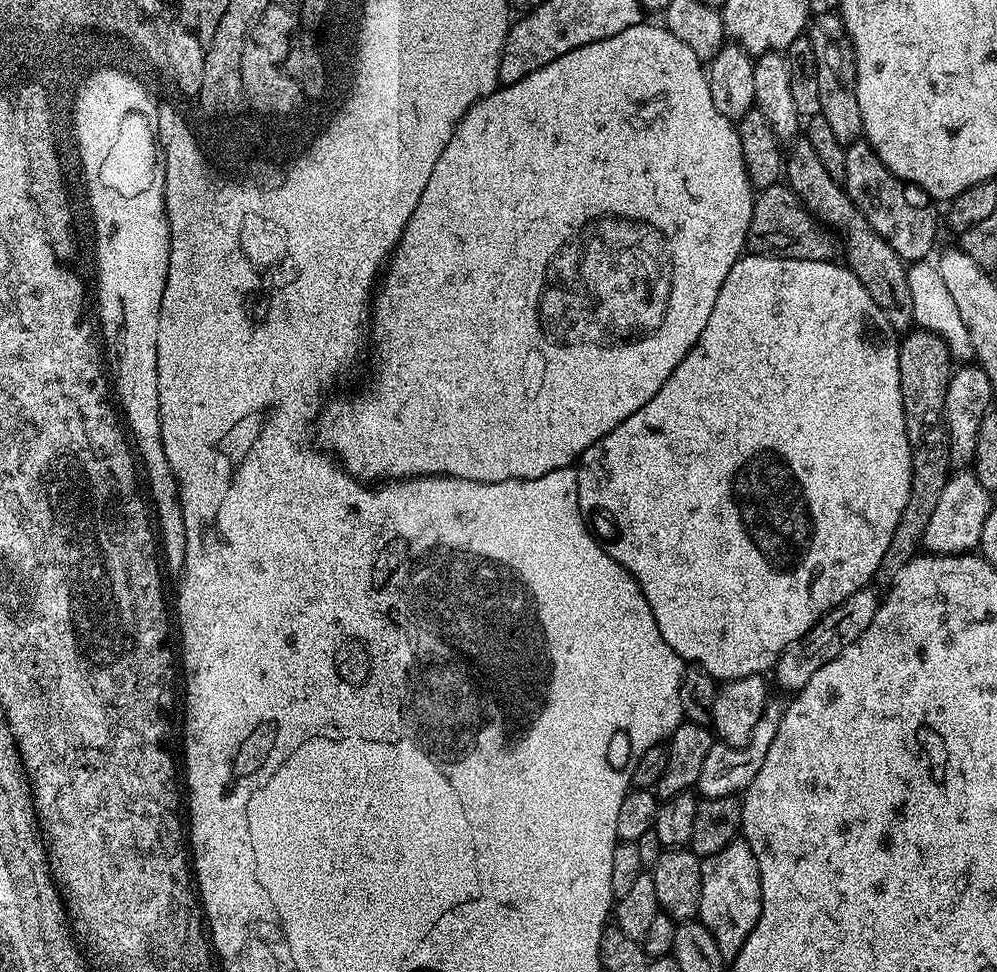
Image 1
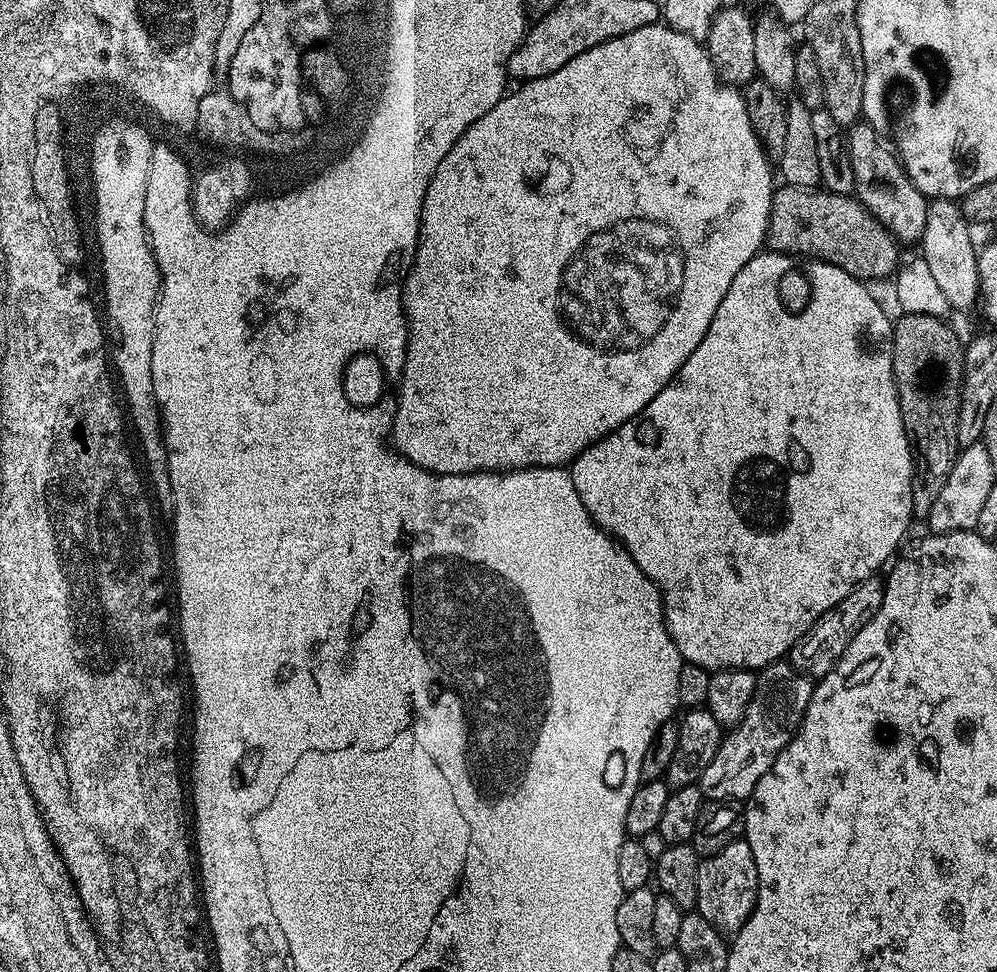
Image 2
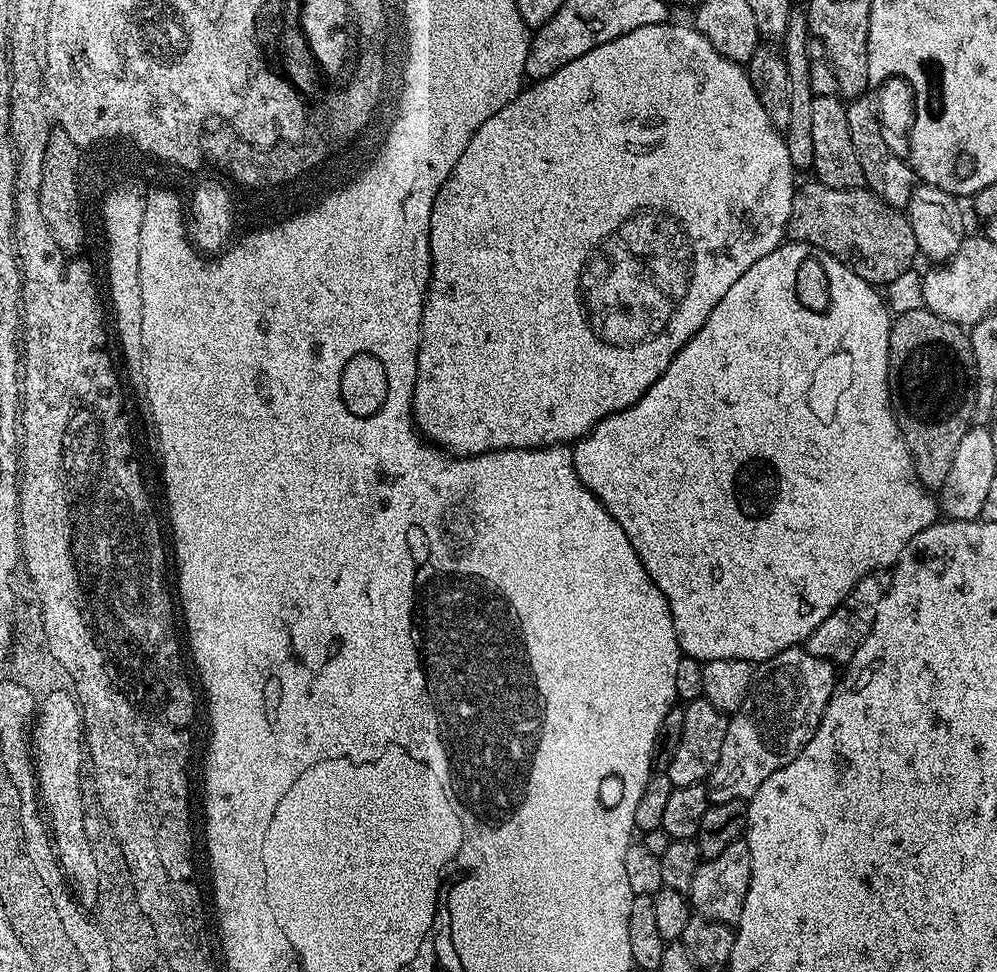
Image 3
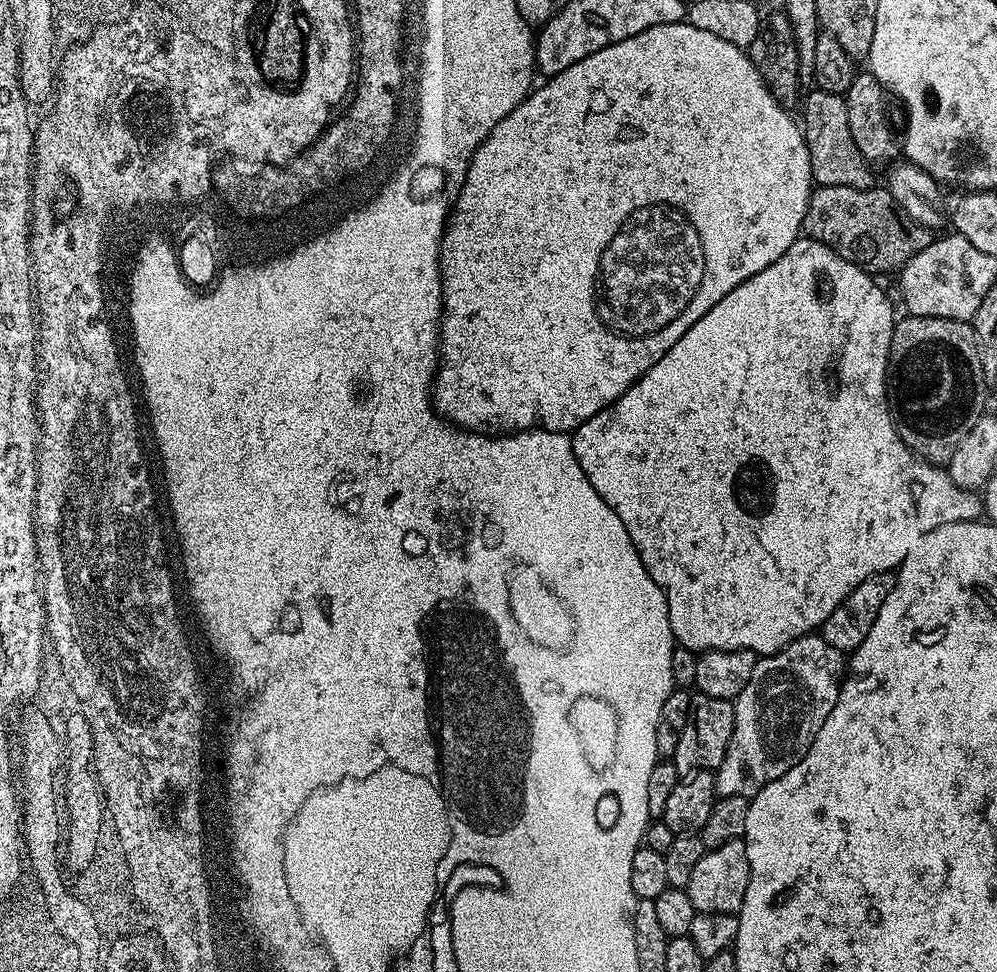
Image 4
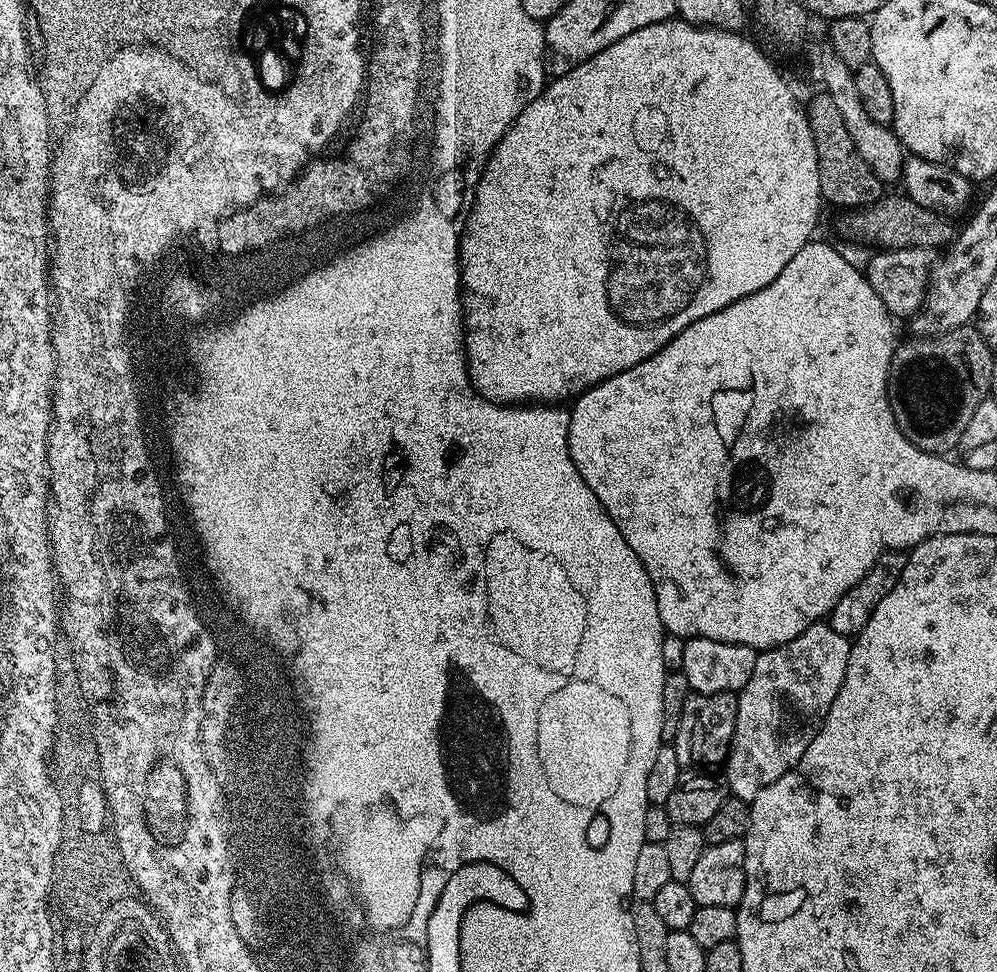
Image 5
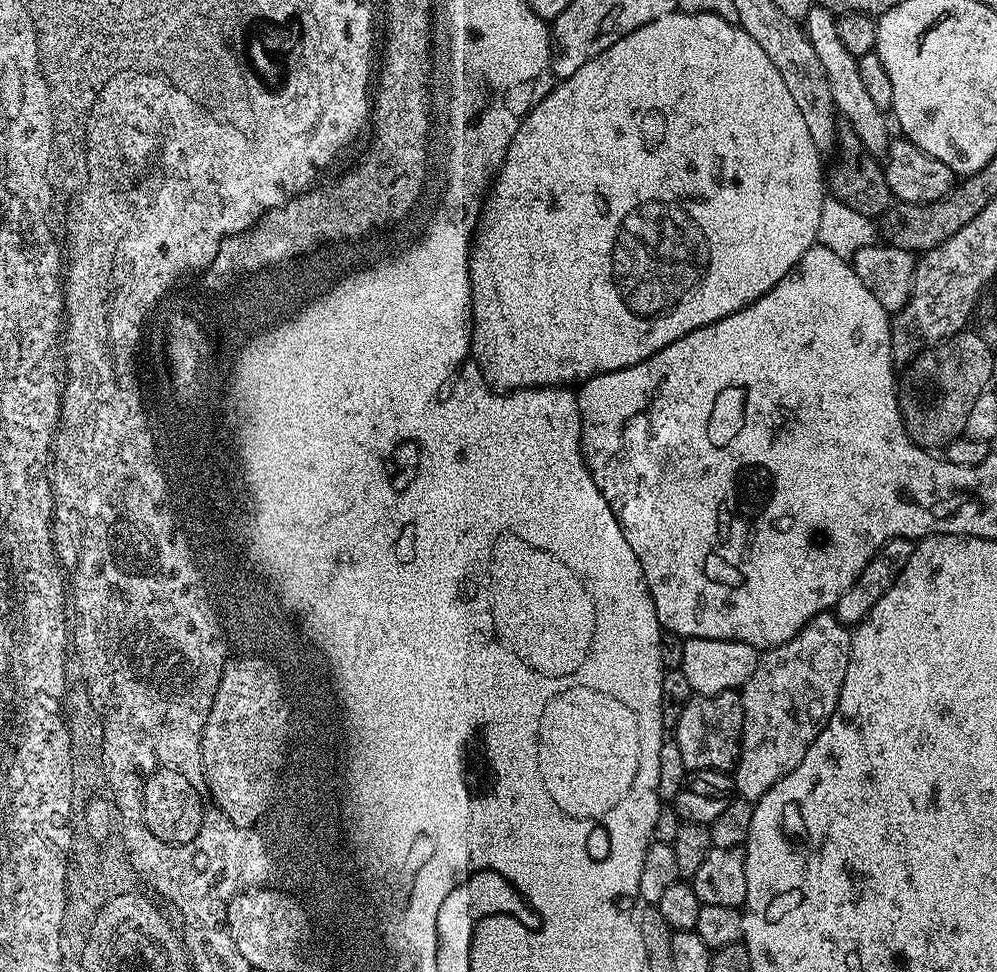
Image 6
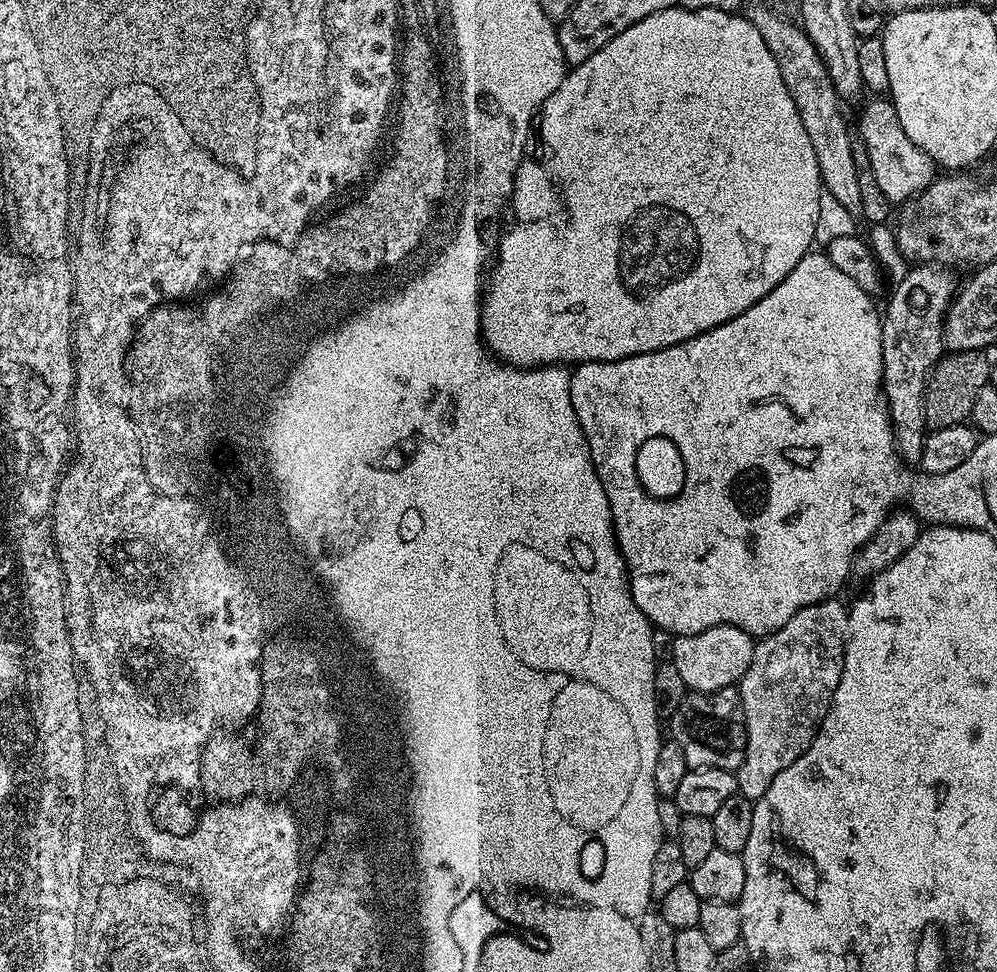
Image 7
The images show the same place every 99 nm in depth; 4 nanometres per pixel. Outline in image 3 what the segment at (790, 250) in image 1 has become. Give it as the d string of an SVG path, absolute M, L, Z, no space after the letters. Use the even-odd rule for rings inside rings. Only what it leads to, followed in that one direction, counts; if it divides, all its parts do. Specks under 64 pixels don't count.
M819 182L801 183L794 194L792 213L788 223L788 232L793 241L821 248L826 254L838 258L847 268L852 268L858 278L873 286L887 286L898 278L898 274L913 271L915 260L918 260L918 249L914 230L907 215L901 209L882 202L867 186L854 190L834 190Z

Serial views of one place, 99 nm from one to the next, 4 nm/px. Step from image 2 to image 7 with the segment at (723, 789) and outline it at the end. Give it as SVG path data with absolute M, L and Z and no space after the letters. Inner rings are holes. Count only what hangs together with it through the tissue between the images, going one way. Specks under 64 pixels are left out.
M833 598L798 610L798 614L794 614L794 618L786 622L786 626L755 641L756 649L752 661L738 685L746 718L746 754L742 758L742 766L735 771L739 795L753 802L760 800L762 794L770 790L770 782L774 782L774 778L778 778L778 774L782 774L786 766L802 758L826 718L828 707L834 698L834 690L838 690L847 635L848 608L840 598Z

